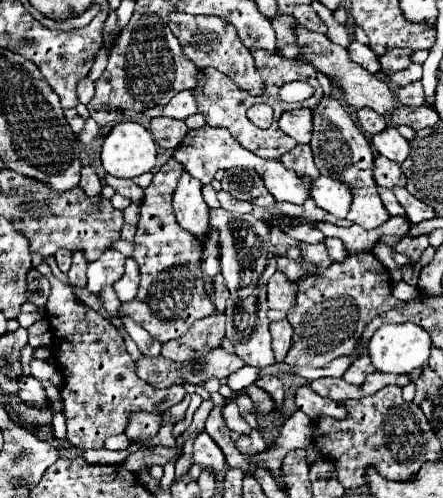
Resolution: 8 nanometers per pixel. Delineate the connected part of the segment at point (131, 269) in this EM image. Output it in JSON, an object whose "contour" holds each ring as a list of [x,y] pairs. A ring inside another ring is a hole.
{"contour":[[[127,259],[125,263],[125,275],[113,285],[115,291],[117,291],[117,297],[125,303],[125,301],[131,301],[133,297],[137,297],[137,291],[139,288],[140,273],[139,267],[133,259]]]}

